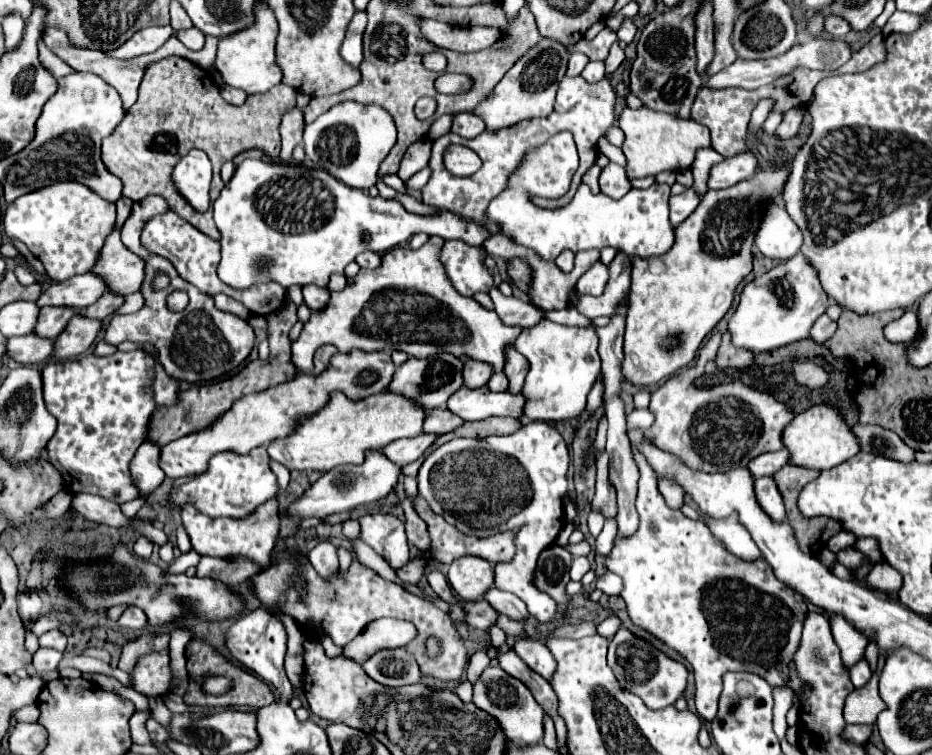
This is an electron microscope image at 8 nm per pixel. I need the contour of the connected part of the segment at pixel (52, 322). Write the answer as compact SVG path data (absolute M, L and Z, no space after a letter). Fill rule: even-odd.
M56 306L40 308L40 316L34 326L34 334L52 340L66 328L68 320L74 314L76 314L76 308L56 308Z

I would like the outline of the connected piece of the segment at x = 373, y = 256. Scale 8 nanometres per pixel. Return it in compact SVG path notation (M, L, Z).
M362 252L358 258L356 258L358 266L360 268L378 268L380 262L382 262L382 256L376 254L376 252Z

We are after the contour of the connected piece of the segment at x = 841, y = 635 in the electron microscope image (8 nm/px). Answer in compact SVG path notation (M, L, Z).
M828 616L828 618L832 624L834 640L842 652L842 664L846 670L850 670L856 662L860 662L864 658L868 640L864 640L864 636L860 636L860 632L856 632L856 628L852 628L850 624L844 624L844 620L840 620L840 616Z

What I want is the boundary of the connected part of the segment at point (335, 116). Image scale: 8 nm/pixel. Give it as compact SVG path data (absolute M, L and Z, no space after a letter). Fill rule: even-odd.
M360 102L336 104L328 112L320 114L312 124L306 124L306 128L304 128L304 152L306 152L306 158L310 162L314 162L314 166L324 168L328 174L332 174L334 178L344 182L346 186L360 188L360 190L368 190L370 186L374 186L378 182L378 166L388 156L388 152L390 152L390 148L394 144L396 144L394 120L384 108L374 106L374 104L372 106L360 104Z

